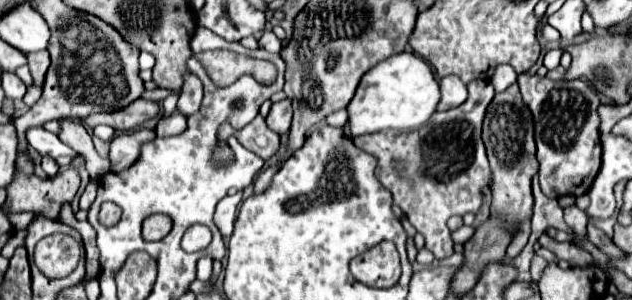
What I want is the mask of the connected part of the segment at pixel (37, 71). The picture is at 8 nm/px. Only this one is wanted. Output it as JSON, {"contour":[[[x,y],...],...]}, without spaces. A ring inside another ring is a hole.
{"contour":[[[39,51],[39,53],[27,53],[27,59],[29,59],[29,69],[31,69],[31,75],[33,75],[33,81],[37,87],[43,87],[43,81],[45,81],[45,73],[51,65],[51,59],[49,59],[49,53],[47,51]]]}

